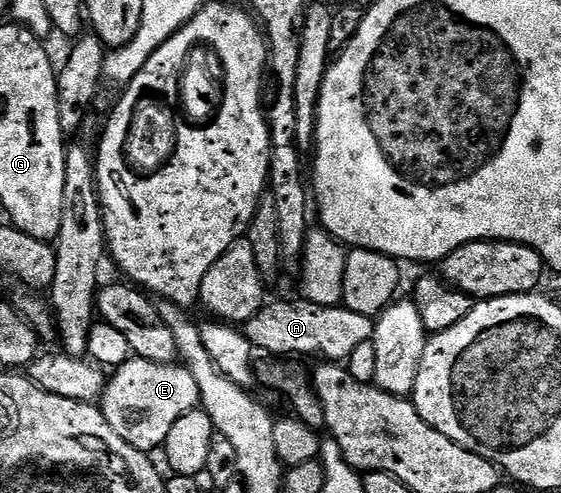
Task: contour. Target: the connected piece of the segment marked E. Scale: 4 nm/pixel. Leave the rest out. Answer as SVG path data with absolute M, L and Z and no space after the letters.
M131 356L109 374L100 408L112 431L120 435L124 444L150 455L153 449L161 450L165 446L168 431L172 431L176 419L199 408L201 400L196 379L192 379L190 372L181 364L161 365L143 357Z

